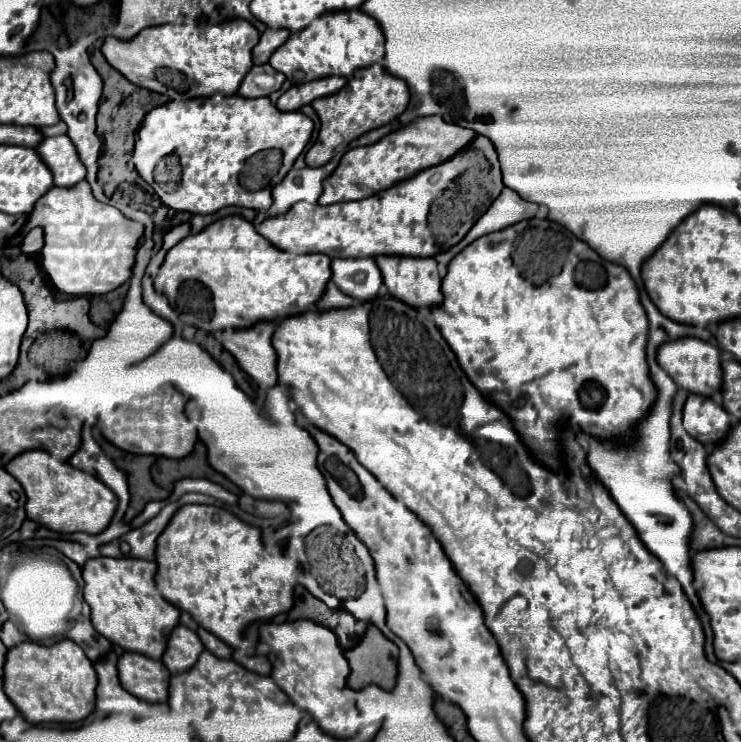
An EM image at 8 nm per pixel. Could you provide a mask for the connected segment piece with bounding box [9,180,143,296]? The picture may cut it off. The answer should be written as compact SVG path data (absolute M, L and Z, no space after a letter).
M85 180L71 188L53 186L41 196L31 210L25 228L9 242L9 246L19 246L27 228L37 226L43 228L45 240L41 266L59 292L71 296L107 294L131 278L135 248L143 234L143 224L125 218L117 208L97 202Z

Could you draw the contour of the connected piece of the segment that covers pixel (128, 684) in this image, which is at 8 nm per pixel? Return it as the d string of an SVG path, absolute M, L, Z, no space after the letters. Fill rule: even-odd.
M125 652L117 662L117 670L121 684L129 694L145 702L167 702L169 672L159 660Z

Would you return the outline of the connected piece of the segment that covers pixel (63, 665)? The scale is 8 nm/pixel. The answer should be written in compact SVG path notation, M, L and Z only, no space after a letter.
M61 640L53 646L23 642L7 652L5 694L17 706L27 722L79 722L95 710L97 674L85 652L73 640Z

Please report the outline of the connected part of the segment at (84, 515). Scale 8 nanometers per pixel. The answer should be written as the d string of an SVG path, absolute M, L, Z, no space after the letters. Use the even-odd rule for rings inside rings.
M41 450L23 452L17 456L17 460L11 460L11 464L5 466L11 476L19 480L27 494L27 516L29 520L61 532L61 534L73 534L73 532L87 532L87 534L99 534L103 532L115 510L117 510L117 496L95 476L87 472L79 472L69 462L55 460L51 454Z

